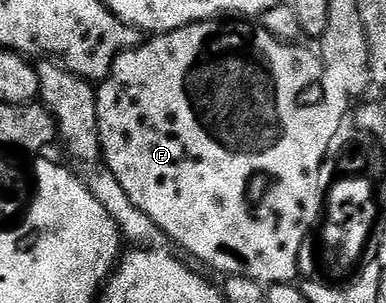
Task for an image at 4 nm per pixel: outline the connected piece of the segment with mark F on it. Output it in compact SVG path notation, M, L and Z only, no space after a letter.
M240 19L199 21L169 33L149 36L136 49L120 53L114 59L107 77L99 82L96 89L102 161L123 191L126 191L130 202L154 221L169 242L177 241L202 264L217 269L223 275L249 277L265 287L296 281L296 272L300 269L300 252L304 249L304 241L306 245L309 240L313 225L320 220L320 209L326 196L319 164L327 160L328 151L339 138L350 113L350 94L344 90L342 83L328 77L324 62L313 50L311 53L298 46L296 43L281 41L256 23L245 23Z

